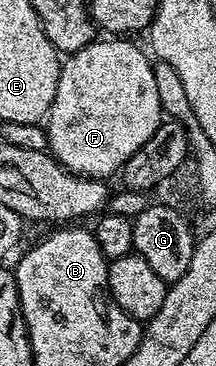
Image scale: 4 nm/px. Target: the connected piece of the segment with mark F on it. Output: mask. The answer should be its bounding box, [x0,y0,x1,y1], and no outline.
[45,37,165,180]

